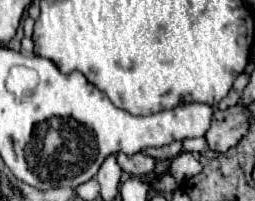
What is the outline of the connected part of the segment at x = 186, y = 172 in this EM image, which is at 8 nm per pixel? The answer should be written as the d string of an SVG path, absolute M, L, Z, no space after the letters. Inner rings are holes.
M181 152L177 158L173 158L171 168L169 168L169 172L175 176L175 180L177 180L179 184L183 184L185 180L193 178L193 176L199 174L201 170L203 170L203 166L201 166L199 160L197 160L193 154L189 154L189 152Z

